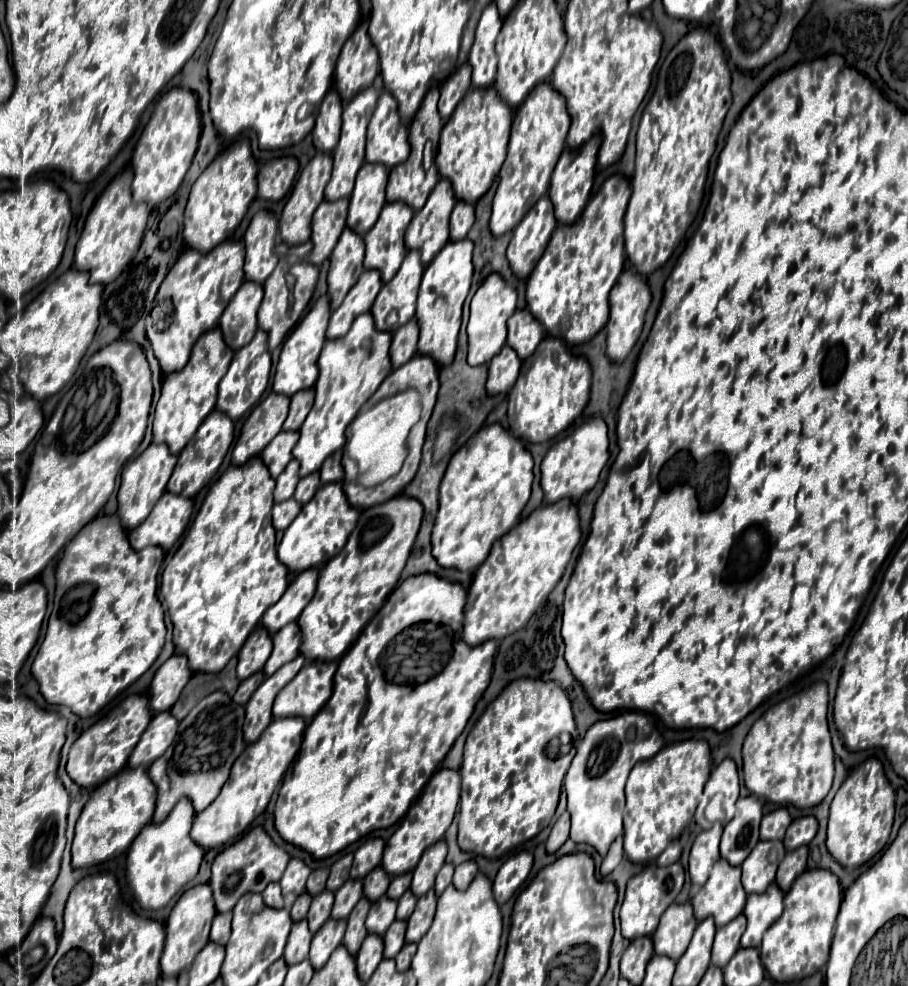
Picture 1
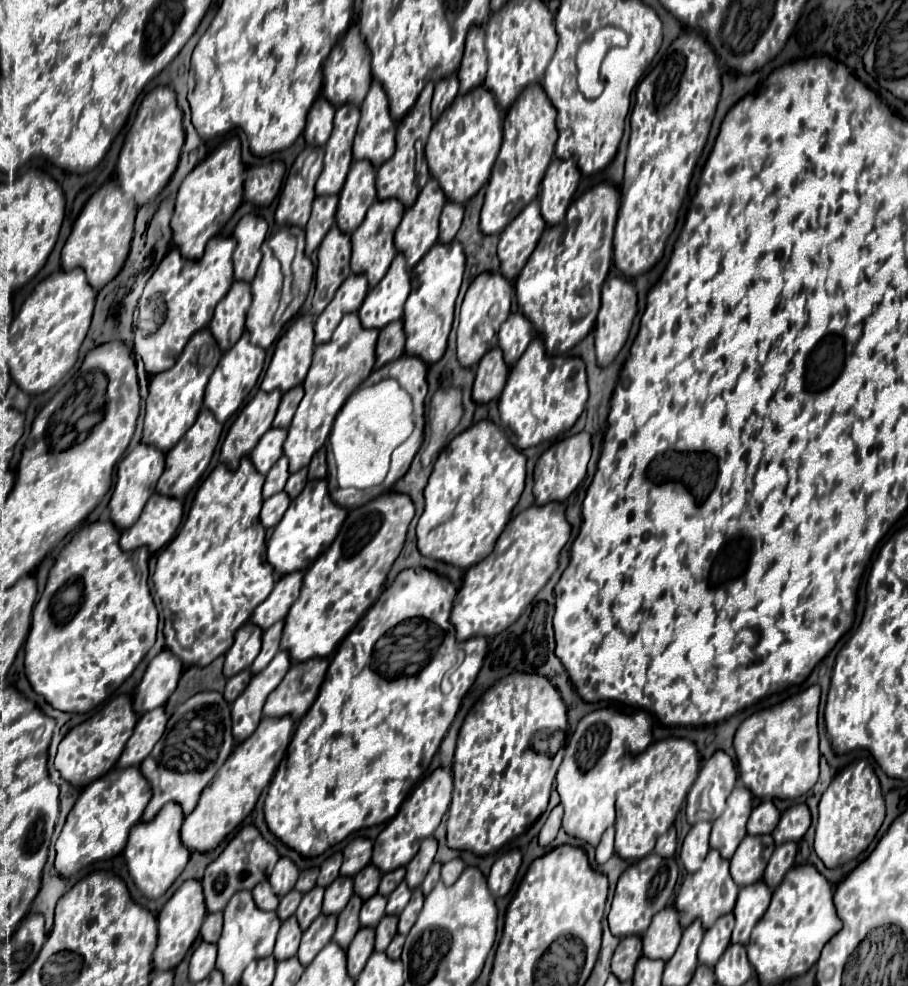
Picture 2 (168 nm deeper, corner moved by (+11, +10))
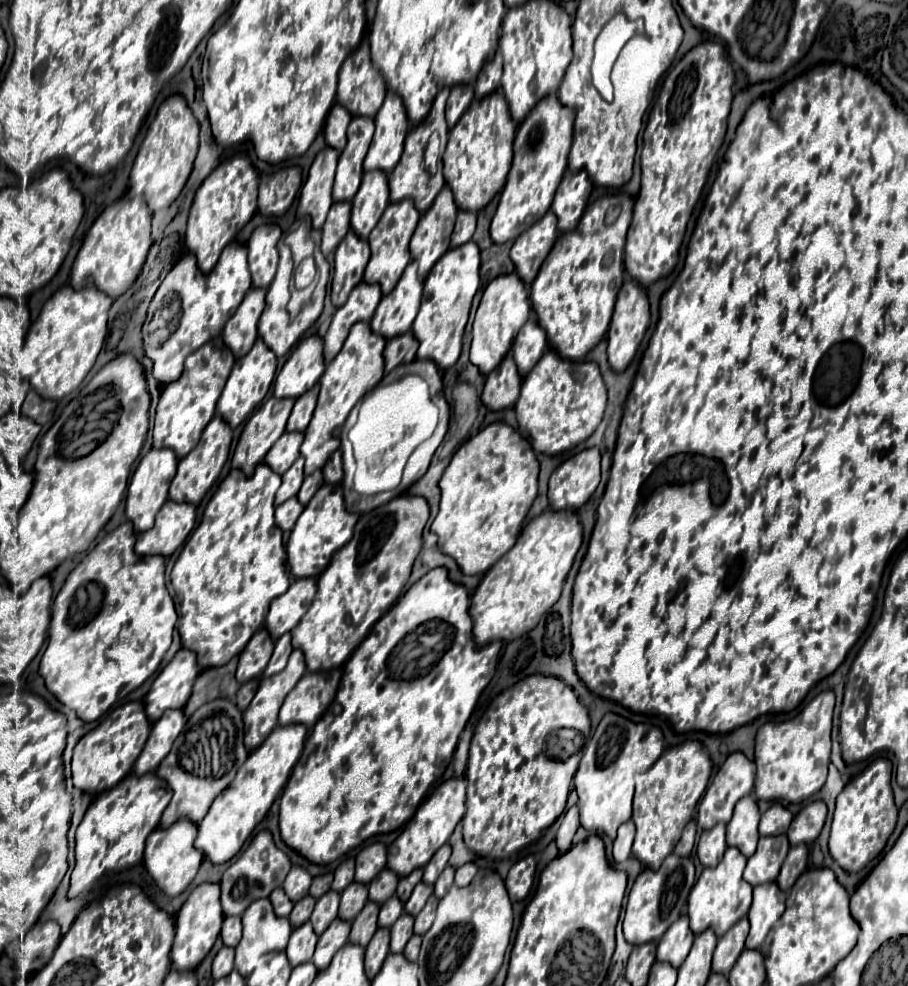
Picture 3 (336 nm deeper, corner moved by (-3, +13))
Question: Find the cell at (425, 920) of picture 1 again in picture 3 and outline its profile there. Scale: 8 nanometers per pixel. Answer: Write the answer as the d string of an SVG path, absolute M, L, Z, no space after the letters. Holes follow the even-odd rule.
M431 895L431 899L423 907L423 911L415 917L415 933L417 935L425 935L429 931L429 927L433 925L433 919L435 919L435 909L437 909L437 899L435 899L435 895Z

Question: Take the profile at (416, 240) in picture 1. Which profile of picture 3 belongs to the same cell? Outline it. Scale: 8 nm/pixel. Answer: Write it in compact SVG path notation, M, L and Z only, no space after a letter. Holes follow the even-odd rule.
M449 187L437 195L435 203L425 211L419 219L419 225L411 237L409 253L411 259L419 263L419 279L423 281L431 267L443 257L449 249L449 237L453 233L457 215L457 205L453 201L453 193Z

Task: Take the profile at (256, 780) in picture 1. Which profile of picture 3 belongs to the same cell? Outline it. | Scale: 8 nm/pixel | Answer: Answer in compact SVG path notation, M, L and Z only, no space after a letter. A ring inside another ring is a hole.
M299 723L295 727L277 725L275 731L271 731L271 735L267 737L267 743L263 743L263 747L257 747L255 751L251 751L251 755L247 757L243 767L239 767L231 785L213 801L209 813L197 825L199 835L195 839L195 847L211 863L215 863L215 865L227 863L241 851L243 843L253 833L255 825L267 815L273 801L285 787L297 759L301 757L305 737L307 737L307 727L303 727Z

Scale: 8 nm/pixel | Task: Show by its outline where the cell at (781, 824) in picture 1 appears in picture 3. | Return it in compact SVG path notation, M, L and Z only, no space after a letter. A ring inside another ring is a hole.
M779 803L771 805L763 815L759 823L759 835L783 835L789 829L793 815Z

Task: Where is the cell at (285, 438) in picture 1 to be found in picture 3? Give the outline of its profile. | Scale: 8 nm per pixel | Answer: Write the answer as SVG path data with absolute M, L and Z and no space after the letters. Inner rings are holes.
M287 433L283 435L283 439L279 439L279 443L275 443L275 447L271 447L271 451L267 453L265 463L279 475L283 475L293 461L299 457L299 447L303 443L303 433Z

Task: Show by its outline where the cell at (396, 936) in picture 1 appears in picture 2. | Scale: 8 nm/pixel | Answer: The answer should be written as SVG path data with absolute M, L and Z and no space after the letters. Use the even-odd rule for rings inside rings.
M383 916L381 922L377 924L375 932L377 932L377 936L375 936L375 950L377 952L385 952L389 942L397 934L397 916Z

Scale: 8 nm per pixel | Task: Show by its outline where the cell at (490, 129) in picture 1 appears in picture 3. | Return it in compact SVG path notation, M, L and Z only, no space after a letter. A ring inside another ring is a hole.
M497 91L487 99L471 103L467 115L449 131L449 143L443 153L443 175L463 211L481 211L505 185L515 139L515 121L507 111L503 93Z

